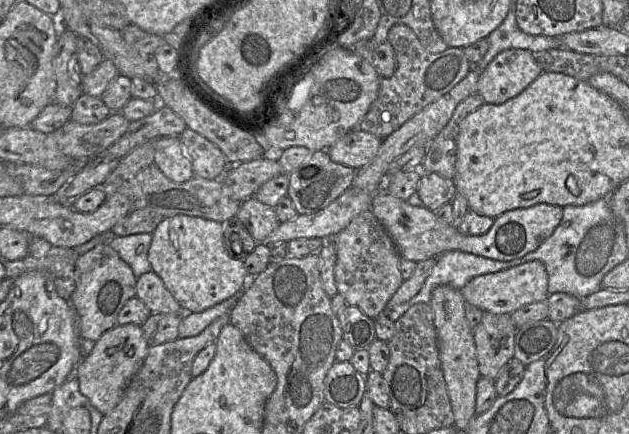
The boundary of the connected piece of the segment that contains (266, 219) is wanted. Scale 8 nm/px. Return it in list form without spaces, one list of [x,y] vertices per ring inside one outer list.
[[[254,196],[243,201],[236,214],[257,243],[264,243],[267,237],[279,226],[275,209]]]

